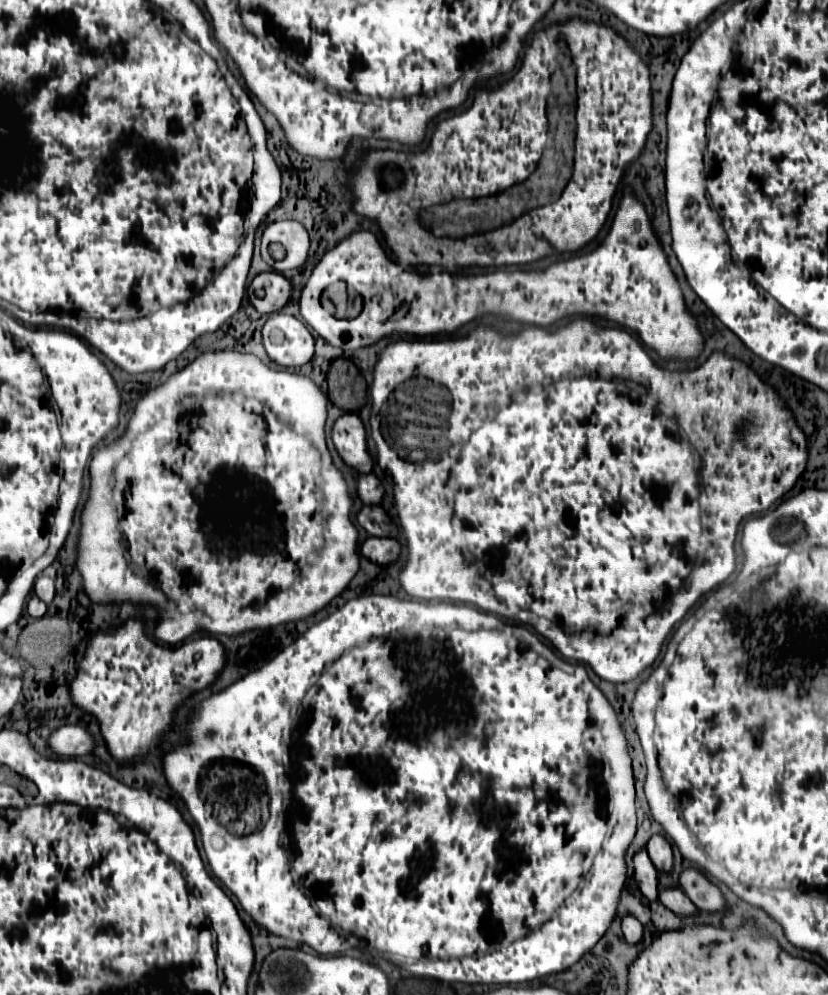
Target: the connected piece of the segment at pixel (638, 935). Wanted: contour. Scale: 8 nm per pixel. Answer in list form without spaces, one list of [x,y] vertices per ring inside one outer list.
[[[633,915],[623,917],[623,923],[621,925],[623,925],[623,933],[625,933],[627,943],[637,945],[637,943],[643,941],[643,925]]]

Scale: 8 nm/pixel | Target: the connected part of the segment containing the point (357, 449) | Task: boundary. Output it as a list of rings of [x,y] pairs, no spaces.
[[[345,413],[335,421],[333,443],[347,465],[355,467],[359,473],[373,471],[373,459],[365,441],[365,427],[355,413]]]

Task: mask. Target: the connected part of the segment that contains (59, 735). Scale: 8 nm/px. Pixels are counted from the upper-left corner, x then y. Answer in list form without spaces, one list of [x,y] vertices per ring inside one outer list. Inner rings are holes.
[[[63,725],[51,735],[49,747],[65,757],[81,757],[95,749],[95,739],[81,725]]]

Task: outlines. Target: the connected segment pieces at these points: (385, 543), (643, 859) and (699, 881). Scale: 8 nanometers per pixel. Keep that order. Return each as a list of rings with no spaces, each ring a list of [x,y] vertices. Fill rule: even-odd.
[[[369,537],[361,545],[361,553],[377,565],[391,565],[401,557],[401,543],[389,537],[383,537],[383,539]]]
[[[639,851],[633,859],[635,865],[635,881],[641,889],[641,893],[649,899],[649,901],[657,901],[659,895],[659,881],[657,881],[657,869],[651,863],[651,859],[647,857],[647,851]]]
[[[685,869],[679,877],[681,889],[687,893],[687,897],[705,911],[725,911],[725,897],[723,893],[697,869]]]

